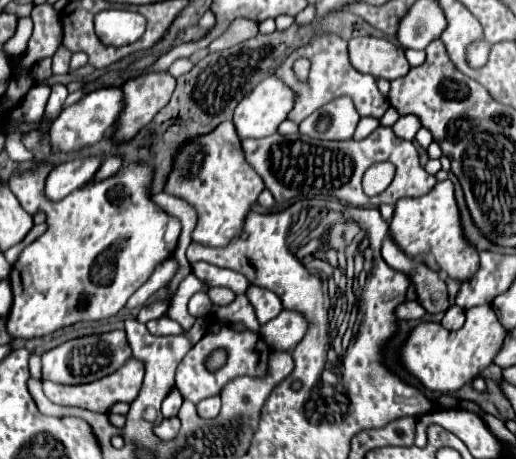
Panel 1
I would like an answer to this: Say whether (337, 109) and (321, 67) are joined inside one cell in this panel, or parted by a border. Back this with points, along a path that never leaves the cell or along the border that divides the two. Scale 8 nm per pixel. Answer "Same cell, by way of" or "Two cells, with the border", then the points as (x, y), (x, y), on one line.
Two cells, with the border (299, 125), (302, 120), (305, 120), (310, 114), (319, 110), (328, 102), (335, 100), (337, 97), (344, 96), (352, 99), (361, 117)

